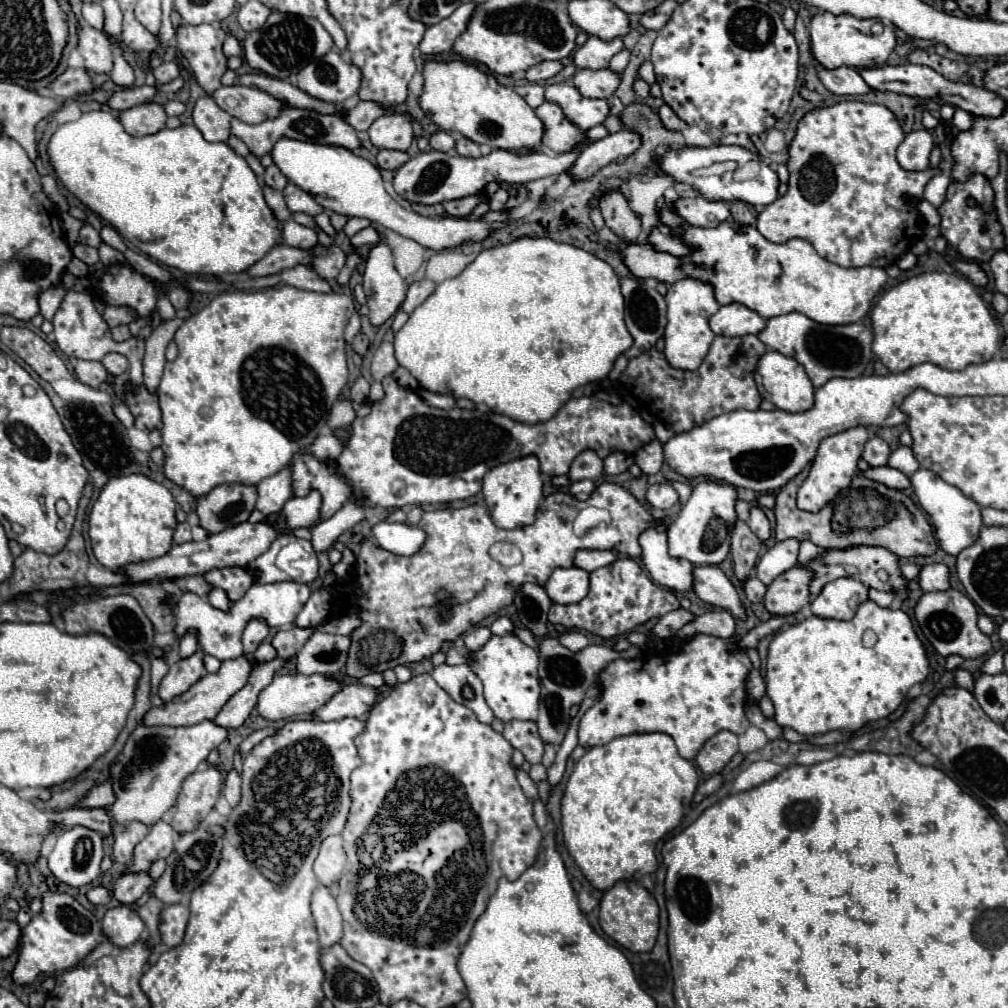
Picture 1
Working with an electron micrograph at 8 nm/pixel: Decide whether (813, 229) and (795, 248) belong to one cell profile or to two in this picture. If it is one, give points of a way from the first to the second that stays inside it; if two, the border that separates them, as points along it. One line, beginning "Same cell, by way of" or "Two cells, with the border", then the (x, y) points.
Two cells, with the border (760, 231), (772, 243), (785, 243), (795, 238), (805, 239), (815, 247), (820, 257), (836, 263)

